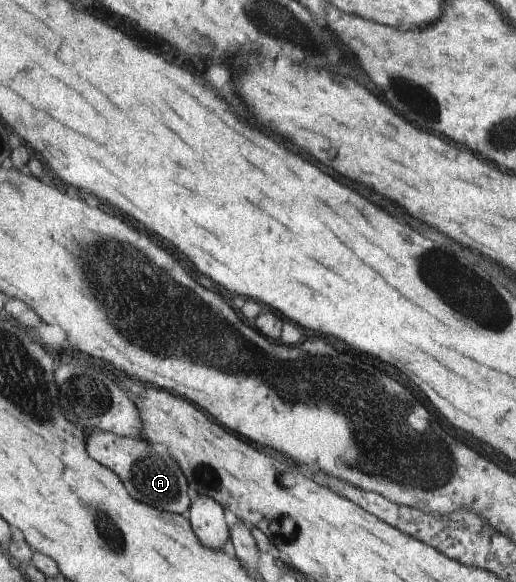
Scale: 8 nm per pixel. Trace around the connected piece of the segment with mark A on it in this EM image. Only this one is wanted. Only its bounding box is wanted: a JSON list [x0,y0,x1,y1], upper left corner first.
[87,430,191,513]

